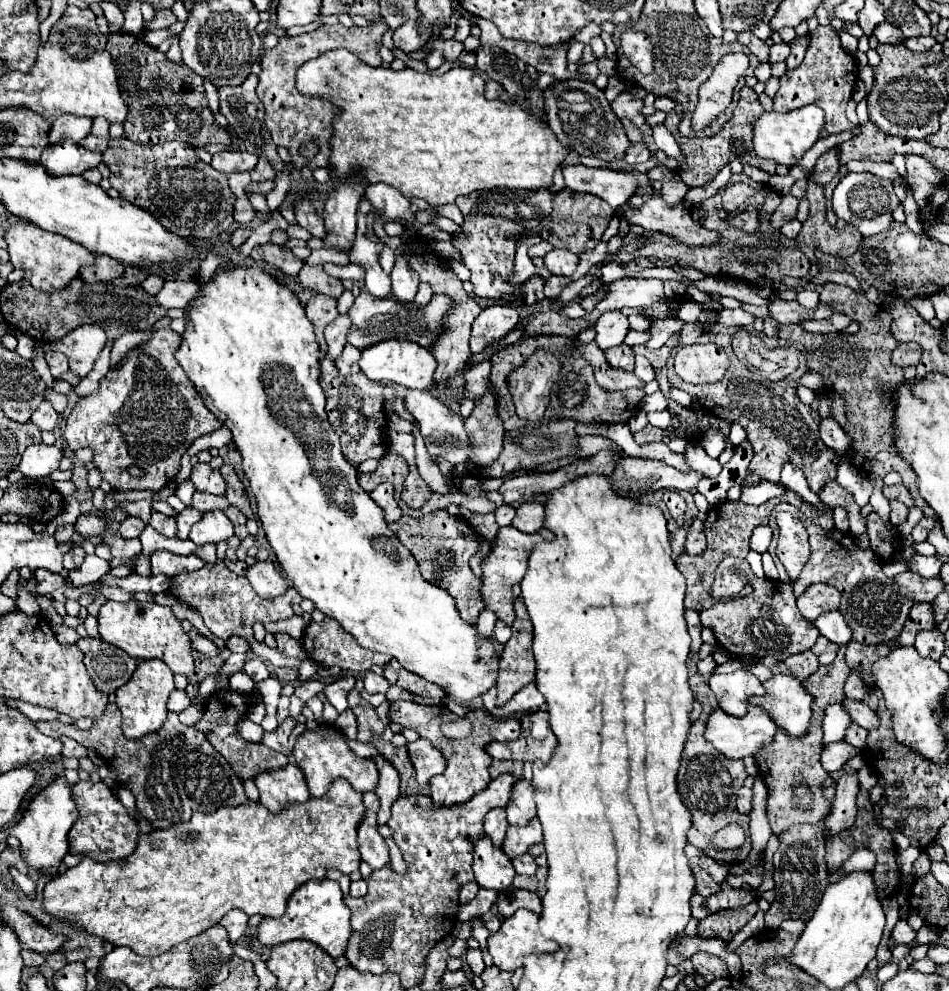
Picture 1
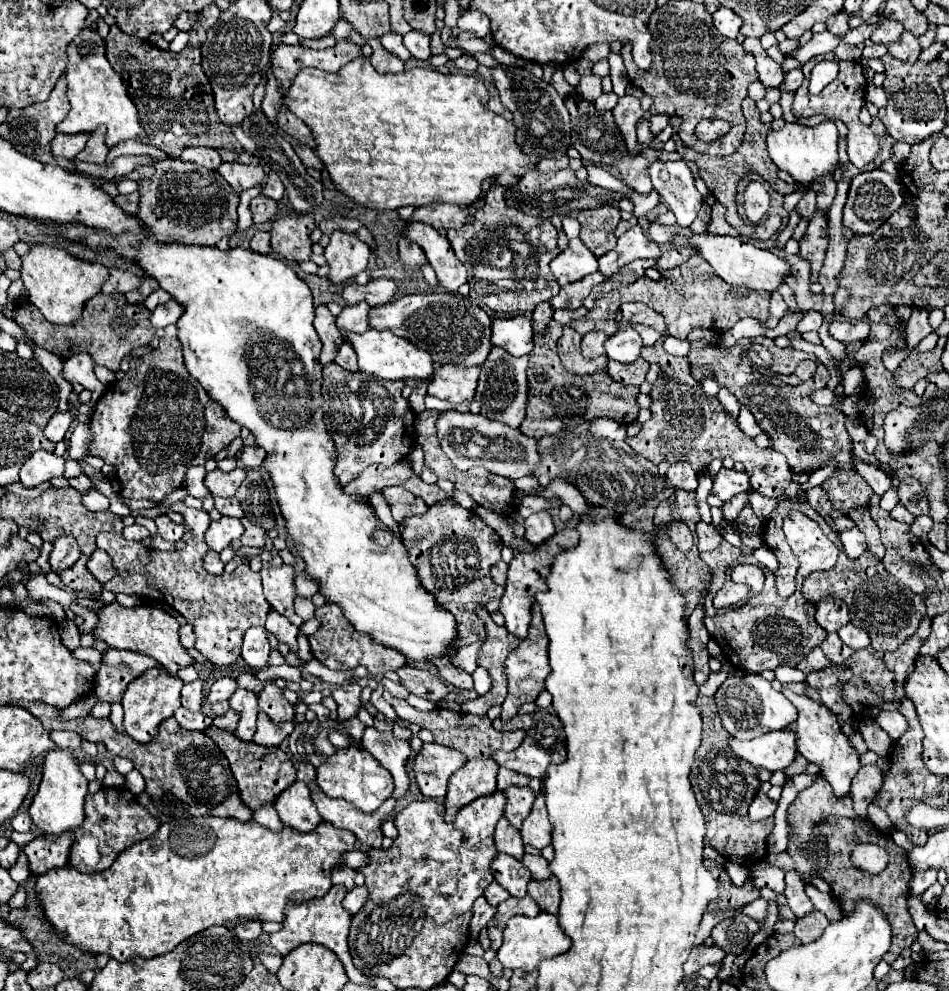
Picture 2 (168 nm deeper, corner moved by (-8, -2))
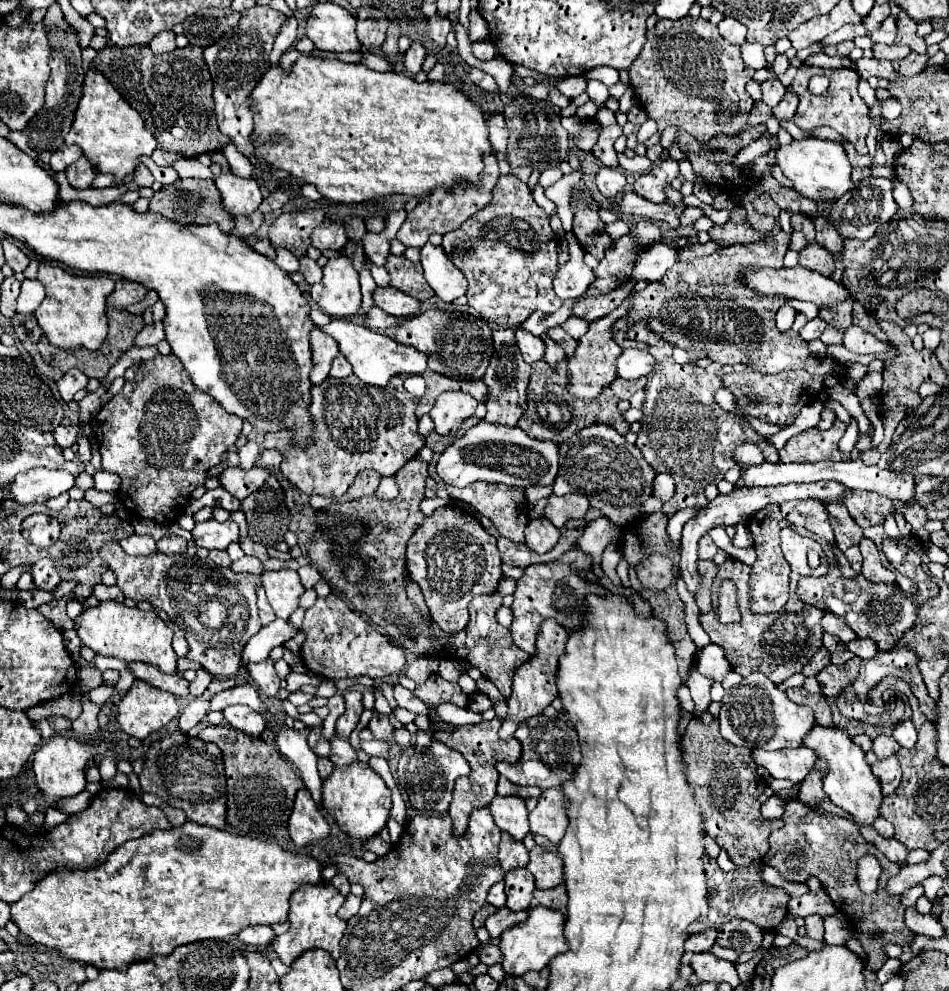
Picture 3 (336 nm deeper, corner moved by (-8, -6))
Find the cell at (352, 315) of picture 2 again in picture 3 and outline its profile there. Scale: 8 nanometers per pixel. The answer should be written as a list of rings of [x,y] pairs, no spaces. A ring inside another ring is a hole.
[[[371,308],[371,312],[363,318],[363,322],[371,328],[371,330],[387,330],[387,328],[395,328],[399,324],[397,316],[391,316],[387,312],[383,312],[381,308]]]

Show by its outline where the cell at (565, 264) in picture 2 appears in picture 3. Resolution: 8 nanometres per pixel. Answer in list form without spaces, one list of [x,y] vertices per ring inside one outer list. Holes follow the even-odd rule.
[[[571,232],[567,234],[567,244],[569,244],[571,258],[567,264],[559,266],[559,272],[553,282],[553,290],[561,300],[575,300],[587,292],[595,276],[593,276],[593,270],[583,264],[585,252]]]

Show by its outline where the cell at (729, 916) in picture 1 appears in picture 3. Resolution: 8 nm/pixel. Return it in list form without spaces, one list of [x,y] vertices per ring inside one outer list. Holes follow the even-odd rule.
[[[731,920],[717,928],[717,940],[719,946],[731,948],[735,952],[751,952],[761,948],[763,942],[763,930],[757,928],[753,922],[745,920]]]

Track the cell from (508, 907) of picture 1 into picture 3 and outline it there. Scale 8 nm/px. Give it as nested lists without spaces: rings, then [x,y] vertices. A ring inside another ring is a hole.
[[[501,908],[497,910],[495,914],[491,914],[487,918],[487,932],[491,936],[491,940],[499,940],[501,934],[507,930],[507,928],[513,928],[515,924],[523,922],[527,916],[527,912],[509,912],[507,908]]]

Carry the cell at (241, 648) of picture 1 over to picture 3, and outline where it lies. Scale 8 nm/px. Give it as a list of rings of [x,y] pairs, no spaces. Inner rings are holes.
[[[277,618],[269,626],[263,626],[259,630],[259,634],[255,634],[247,642],[247,646],[243,650],[243,664],[265,660],[275,646],[283,646],[283,642],[291,640],[297,632],[299,630],[289,620],[281,620],[281,618]]]

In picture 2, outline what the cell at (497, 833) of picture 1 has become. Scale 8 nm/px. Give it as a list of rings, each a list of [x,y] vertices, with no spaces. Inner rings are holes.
[[[501,818],[497,822],[497,828],[495,828],[495,846],[497,846],[499,852],[509,854],[513,858],[521,860],[521,856],[523,856],[523,842],[521,842],[519,830],[513,828],[507,818]]]

